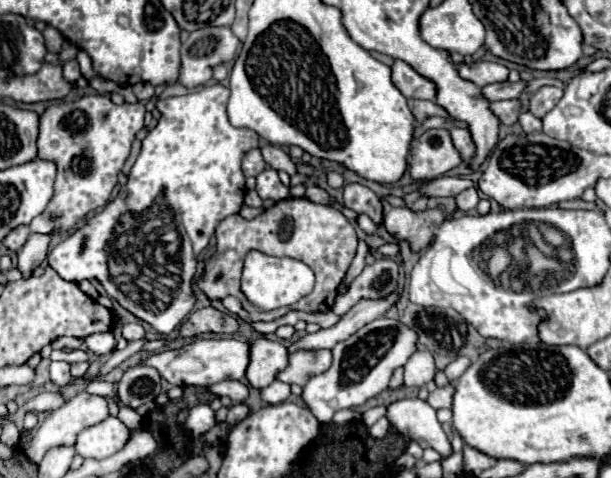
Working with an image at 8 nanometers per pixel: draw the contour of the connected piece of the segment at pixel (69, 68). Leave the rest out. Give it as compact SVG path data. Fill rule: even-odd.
M72 59L72 61L64 63L62 75L64 75L64 79L66 79L70 85L76 85L76 79L82 75L82 73L80 73L80 67L78 67L78 61Z

